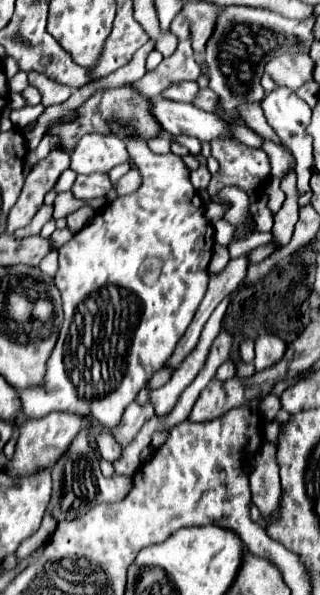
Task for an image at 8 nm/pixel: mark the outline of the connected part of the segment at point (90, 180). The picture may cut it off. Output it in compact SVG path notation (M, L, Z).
M95 173L95 175L77 175L75 185L71 187L73 197L77 199L97 199L97 197L105 197L111 189L111 181L109 175L105 173Z

